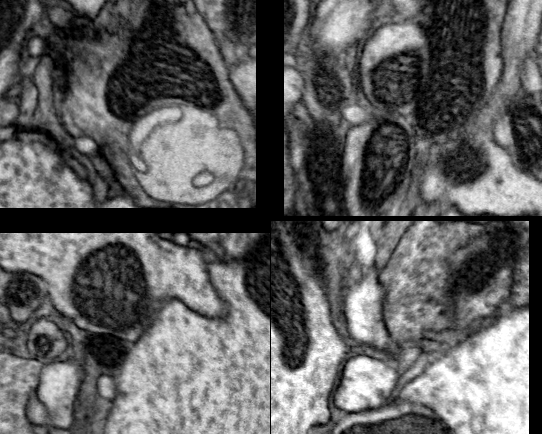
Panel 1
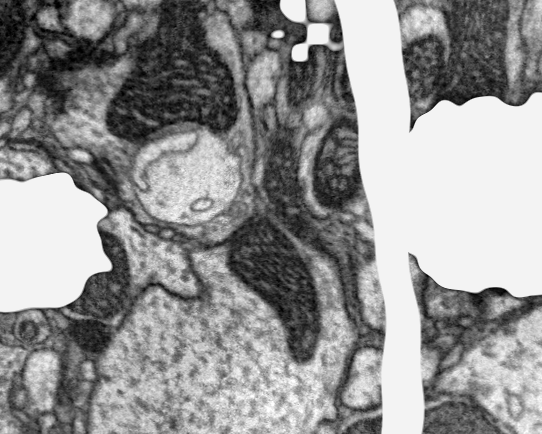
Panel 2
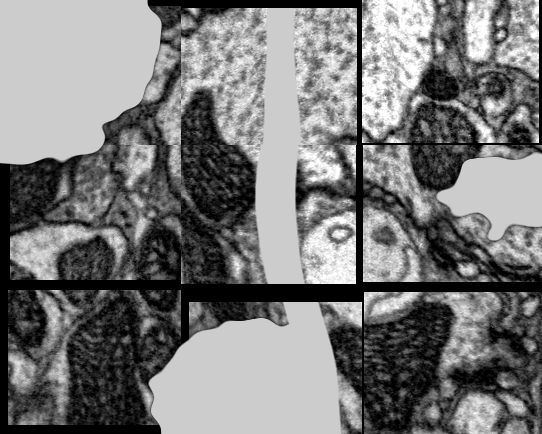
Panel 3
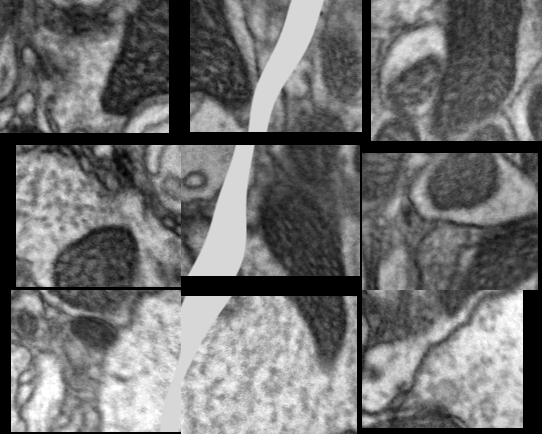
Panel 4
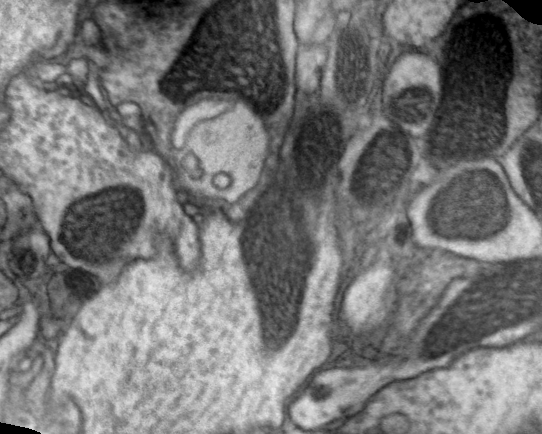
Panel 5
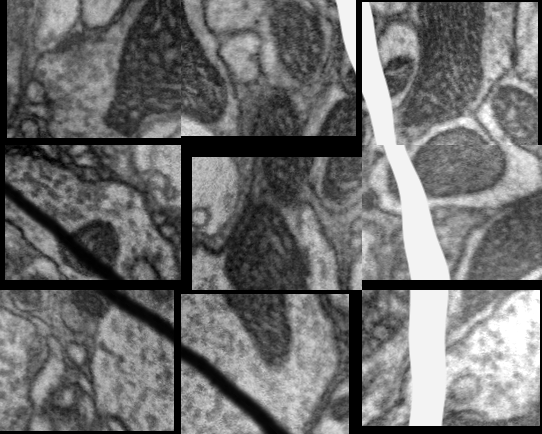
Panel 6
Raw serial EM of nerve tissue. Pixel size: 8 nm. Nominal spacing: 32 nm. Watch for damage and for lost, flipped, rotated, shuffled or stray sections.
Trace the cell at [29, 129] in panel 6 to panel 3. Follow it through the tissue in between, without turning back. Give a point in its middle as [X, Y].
[528, 307]

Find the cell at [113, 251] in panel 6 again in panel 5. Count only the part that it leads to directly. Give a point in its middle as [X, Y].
[103, 205]

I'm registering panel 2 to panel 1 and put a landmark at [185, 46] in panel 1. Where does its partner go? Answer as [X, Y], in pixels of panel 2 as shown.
[205, 52]

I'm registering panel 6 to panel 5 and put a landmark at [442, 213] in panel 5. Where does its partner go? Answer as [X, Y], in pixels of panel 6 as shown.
[428, 172]

